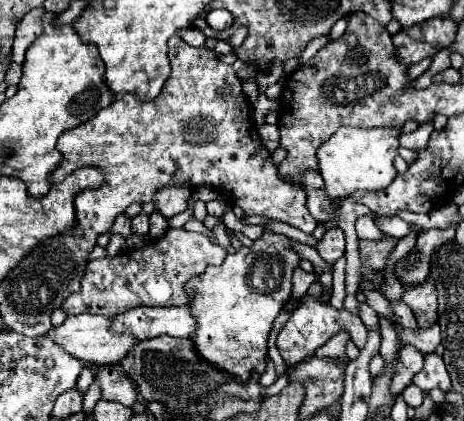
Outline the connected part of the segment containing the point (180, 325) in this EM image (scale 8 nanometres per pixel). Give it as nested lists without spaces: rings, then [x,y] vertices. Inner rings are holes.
[[[188,305],[184,307],[136,307],[118,315],[112,323],[112,333],[130,333],[136,341],[146,341],[160,335],[190,337],[196,329]]]

